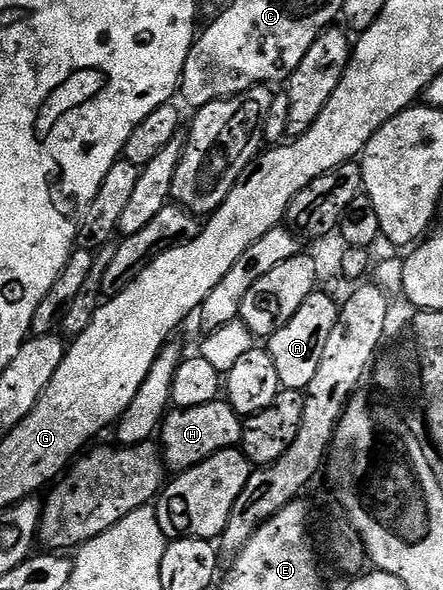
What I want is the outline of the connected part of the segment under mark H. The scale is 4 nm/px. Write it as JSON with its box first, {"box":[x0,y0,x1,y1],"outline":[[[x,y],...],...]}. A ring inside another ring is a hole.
{"box":[161,399,244,470],"outline":[[[225,399],[201,403],[201,407],[172,408],[161,426],[161,452],[168,470],[192,469],[217,451],[236,448],[243,439],[243,423],[244,418]]]}

